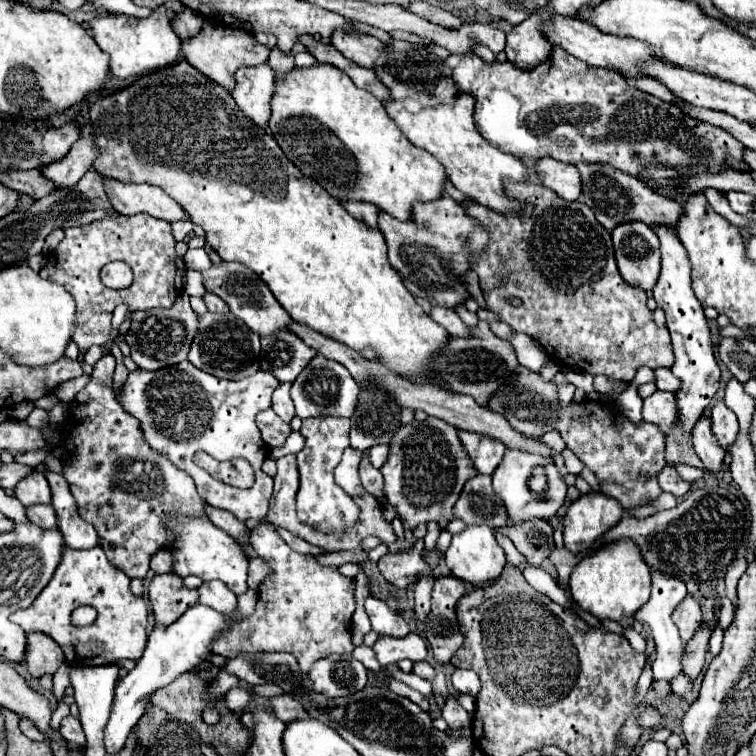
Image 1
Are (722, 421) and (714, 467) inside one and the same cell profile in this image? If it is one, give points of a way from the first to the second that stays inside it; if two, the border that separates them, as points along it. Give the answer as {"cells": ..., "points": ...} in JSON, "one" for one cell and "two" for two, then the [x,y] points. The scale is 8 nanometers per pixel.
{"cells":"two","points":[[710,419],[712,423],[712,432],[715,436],[715,439],[717,440],[717,443],[719,443],[719,445],[723,449],[726,449],[727,451]]}

